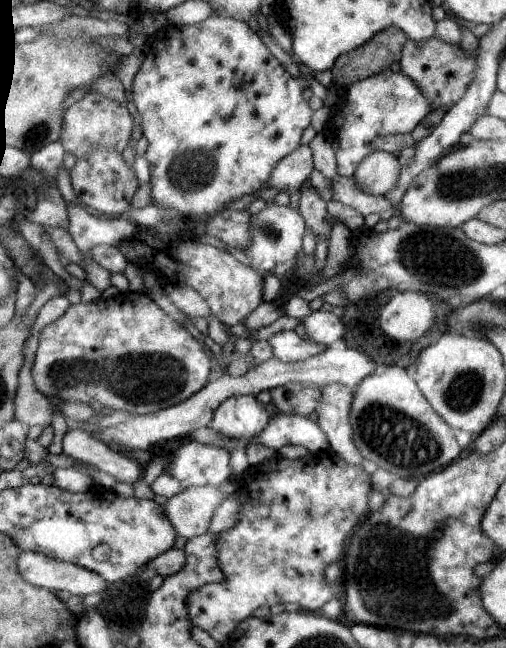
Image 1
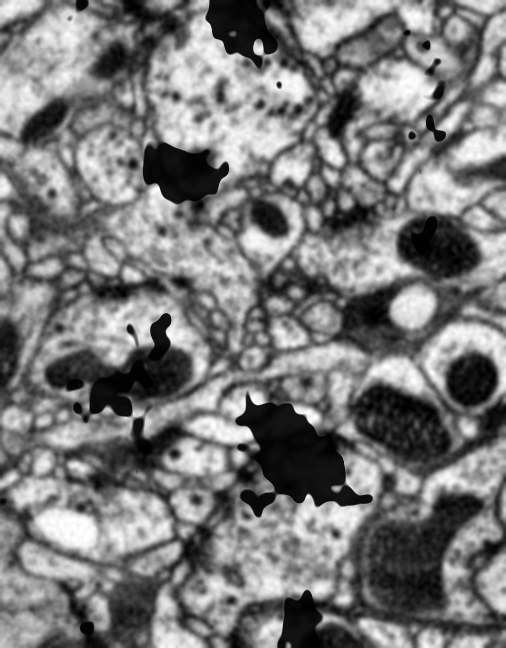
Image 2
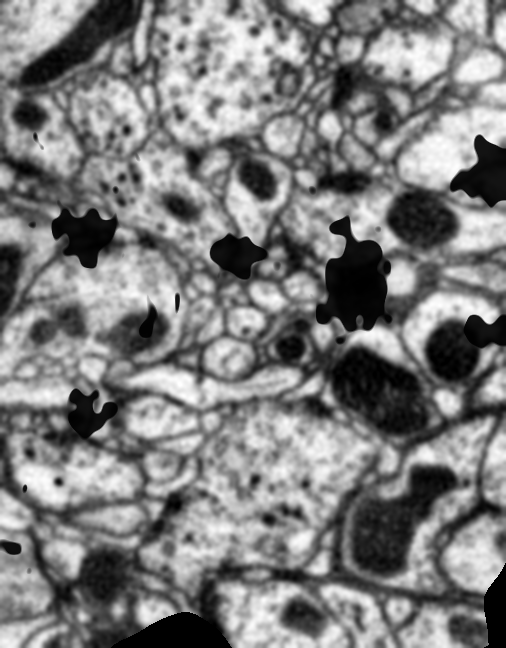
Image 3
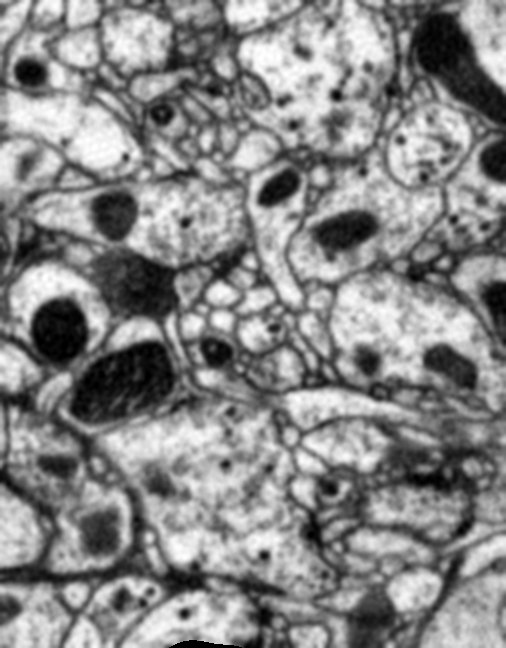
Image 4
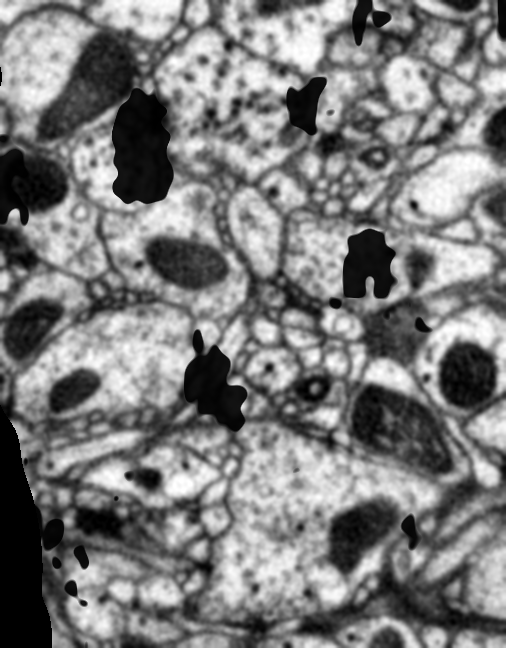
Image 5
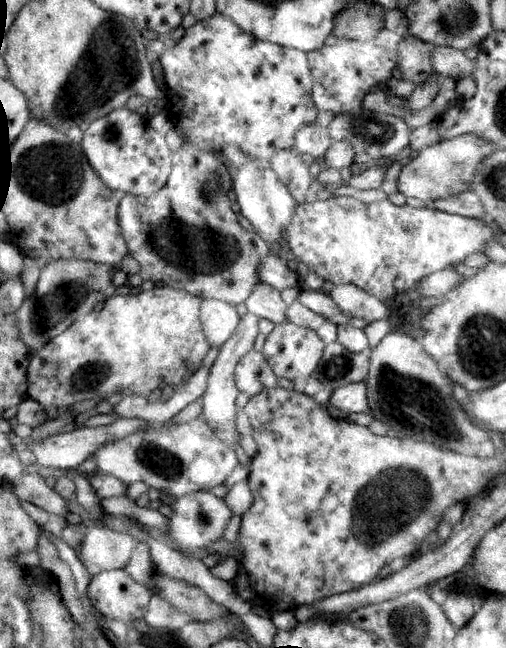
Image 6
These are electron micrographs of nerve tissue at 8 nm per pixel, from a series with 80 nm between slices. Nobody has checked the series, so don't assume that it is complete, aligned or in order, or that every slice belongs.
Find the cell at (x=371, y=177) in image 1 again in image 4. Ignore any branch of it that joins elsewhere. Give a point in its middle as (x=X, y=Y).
(x=163, y=115)

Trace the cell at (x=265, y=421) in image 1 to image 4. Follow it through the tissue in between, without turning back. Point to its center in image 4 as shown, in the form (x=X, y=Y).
(x=281, y=370)

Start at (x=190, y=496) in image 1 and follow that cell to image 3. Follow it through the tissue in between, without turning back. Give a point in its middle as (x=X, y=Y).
(x=161, y=466)

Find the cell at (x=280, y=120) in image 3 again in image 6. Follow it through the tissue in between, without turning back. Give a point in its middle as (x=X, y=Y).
(x=294, y=169)

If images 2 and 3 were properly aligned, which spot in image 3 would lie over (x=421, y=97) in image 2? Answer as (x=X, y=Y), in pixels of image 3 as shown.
(x=421, y=71)

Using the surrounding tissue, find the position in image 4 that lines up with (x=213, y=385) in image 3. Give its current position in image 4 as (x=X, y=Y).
(x=286, y=402)

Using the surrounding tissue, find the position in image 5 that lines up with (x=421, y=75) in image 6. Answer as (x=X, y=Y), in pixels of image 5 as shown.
(x=410, y=97)

